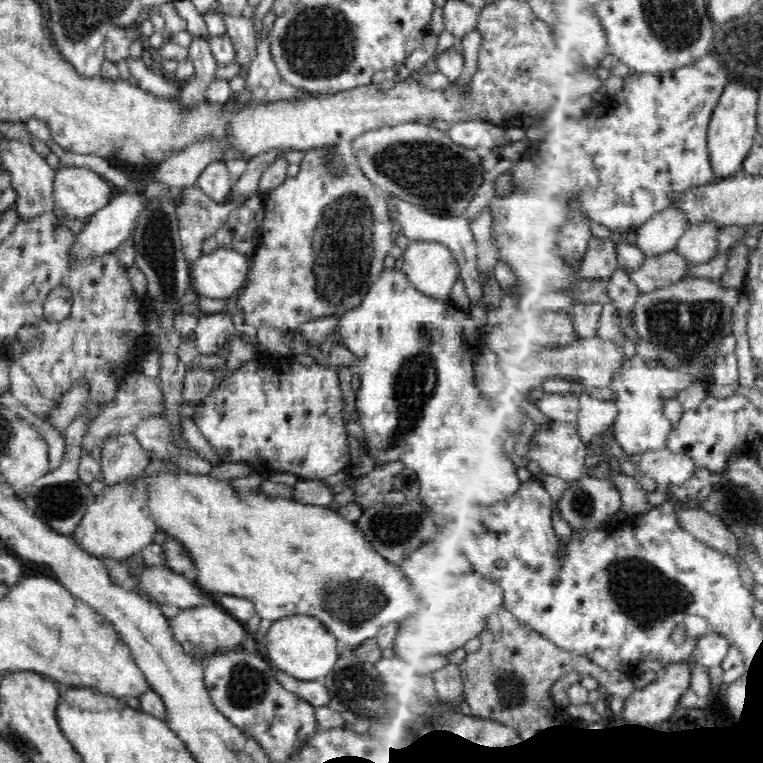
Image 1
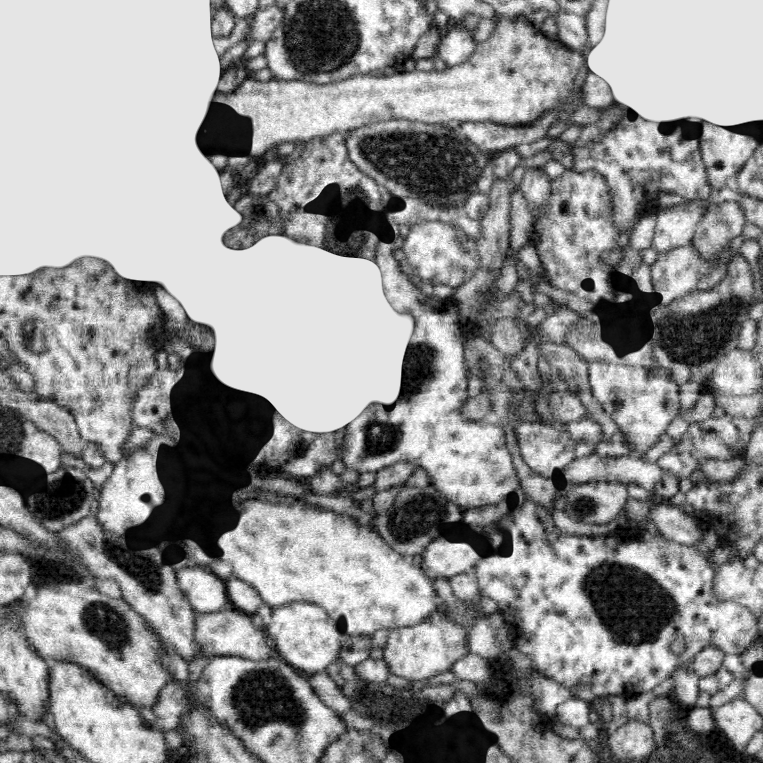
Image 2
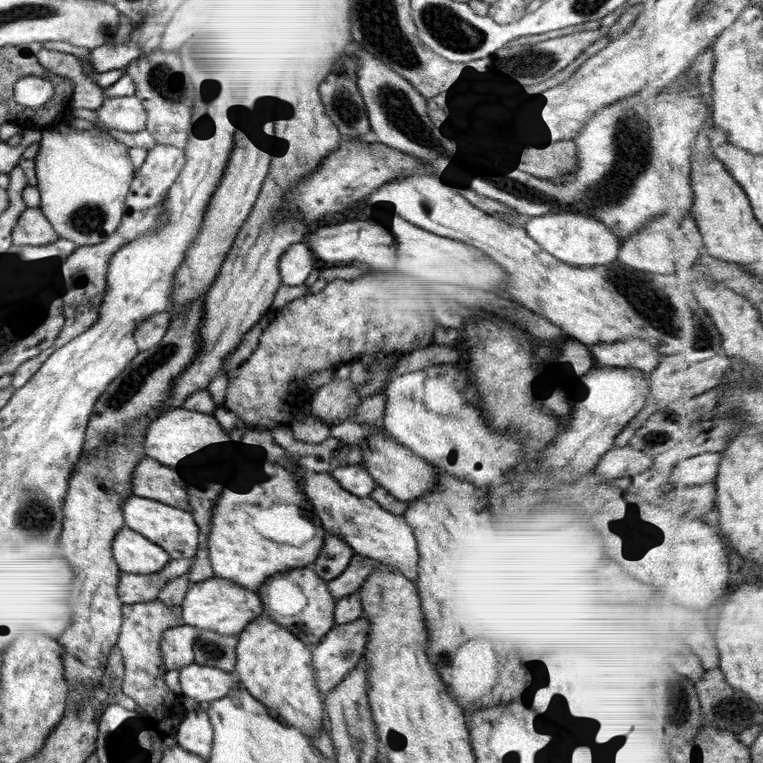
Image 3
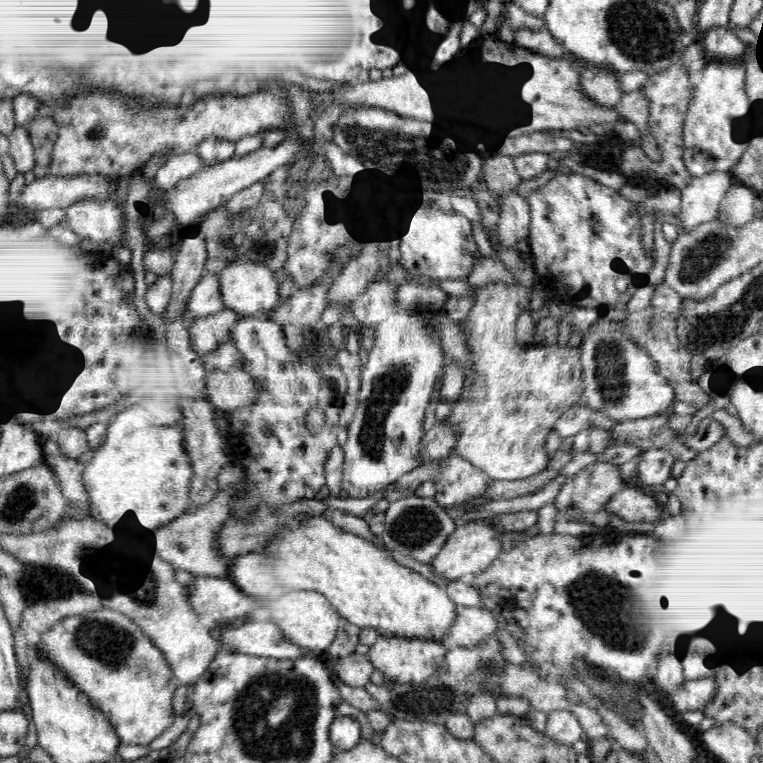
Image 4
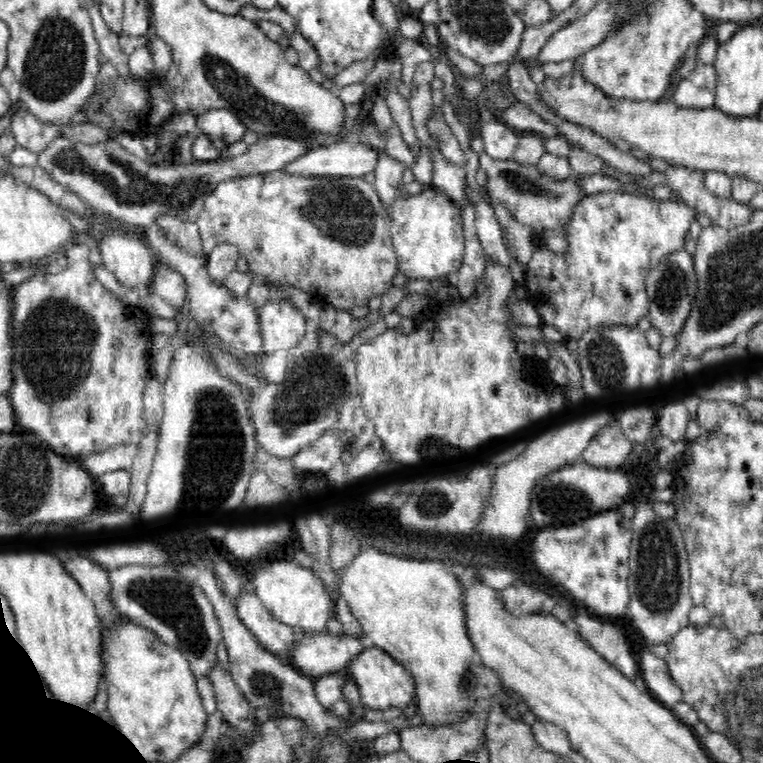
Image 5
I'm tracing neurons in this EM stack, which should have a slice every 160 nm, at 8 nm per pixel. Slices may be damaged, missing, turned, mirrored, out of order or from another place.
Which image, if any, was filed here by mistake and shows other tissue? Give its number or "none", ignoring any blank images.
3

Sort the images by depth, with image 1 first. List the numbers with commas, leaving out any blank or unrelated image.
1, 2, 4, 5

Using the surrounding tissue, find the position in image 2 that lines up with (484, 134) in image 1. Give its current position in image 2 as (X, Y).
(486, 126)

